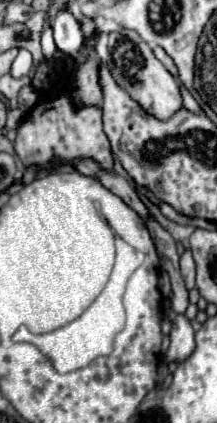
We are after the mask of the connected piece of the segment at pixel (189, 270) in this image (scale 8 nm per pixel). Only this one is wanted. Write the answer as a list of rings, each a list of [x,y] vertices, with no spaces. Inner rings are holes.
[[[186,249],[180,257],[180,271],[182,271],[182,277],[186,281],[186,289],[194,289],[194,277],[196,277],[196,265],[194,265],[194,259],[192,259],[192,253]]]

